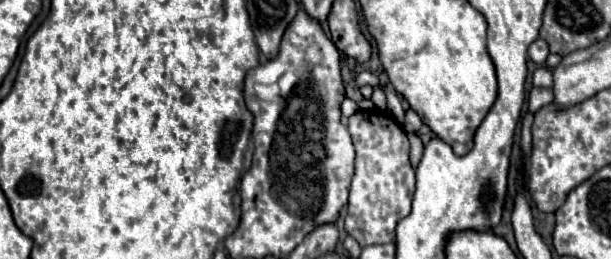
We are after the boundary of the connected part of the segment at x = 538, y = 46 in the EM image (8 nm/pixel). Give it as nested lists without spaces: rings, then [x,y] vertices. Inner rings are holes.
[[[537,38],[531,46],[529,46],[529,58],[537,64],[537,66],[543,66],[545,64],[545,60],[547,60],[547,56],[549,56],[549,46],[547,46],[547,42],[545,40],[541,40],[541,38]]]

